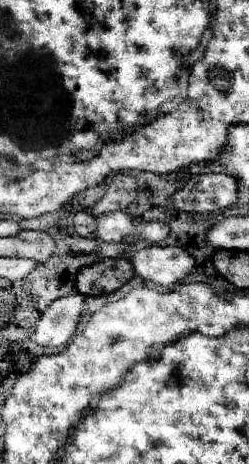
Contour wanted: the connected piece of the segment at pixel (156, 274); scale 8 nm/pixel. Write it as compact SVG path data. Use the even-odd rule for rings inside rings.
M151 245L137 251L131 257L131 265L135 269L135 275L139 275L141 279L153 281L163 287L173 287L193 271L195 261L181 247Z

